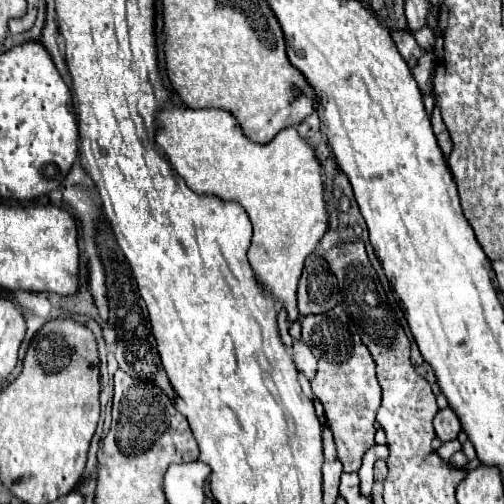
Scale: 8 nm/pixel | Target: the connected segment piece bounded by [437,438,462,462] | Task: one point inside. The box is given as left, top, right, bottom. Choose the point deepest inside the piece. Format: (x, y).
(447, 450)

